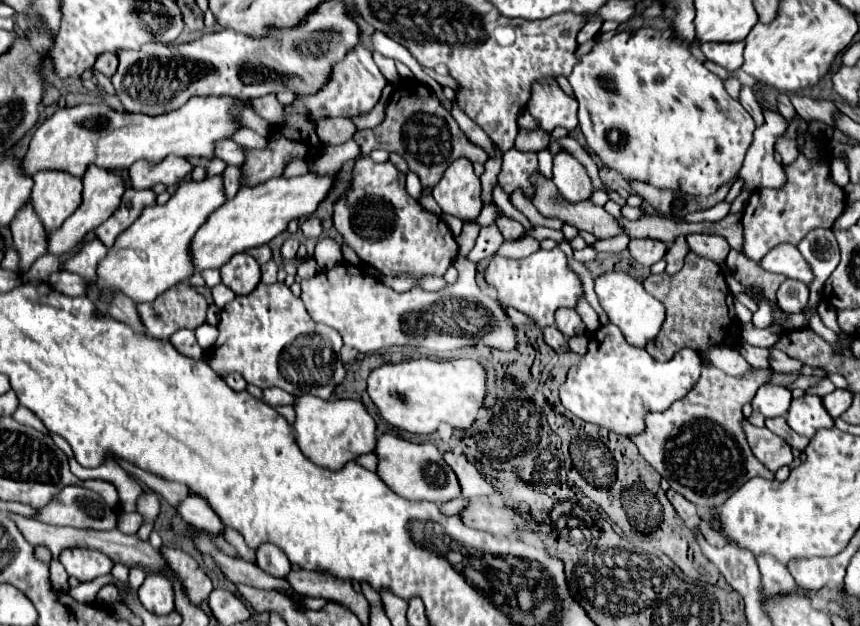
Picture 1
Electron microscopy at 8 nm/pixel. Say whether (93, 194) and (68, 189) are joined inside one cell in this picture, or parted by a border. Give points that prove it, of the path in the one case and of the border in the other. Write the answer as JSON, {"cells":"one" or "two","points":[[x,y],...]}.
{"cells":"two","points":[[48,234],[58,230],[61,224],[64,224],[64,221],[82,204],[82,178]]}

